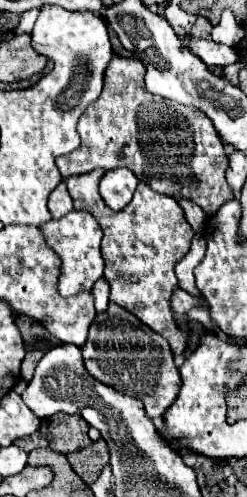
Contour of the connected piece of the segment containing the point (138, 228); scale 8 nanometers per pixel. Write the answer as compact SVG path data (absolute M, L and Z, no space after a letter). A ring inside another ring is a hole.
M95 169L80 176L70 176L66 180L68 192L74 200L76 210L88 210L104 230L102 238L102 256L106 260L104 278L110 282L110 300L132 312L142 324L164 336L170 344L174 356L180 356L186 350L186 334L174 322L170 312L170 296L178 288L174 274L174 264L182 260L194 236L194 230L186 222L178 202L166 194L158 194L148 184L140 182L134 194L134 200L128 208L114 212L100 198L98 186L104 169Z

